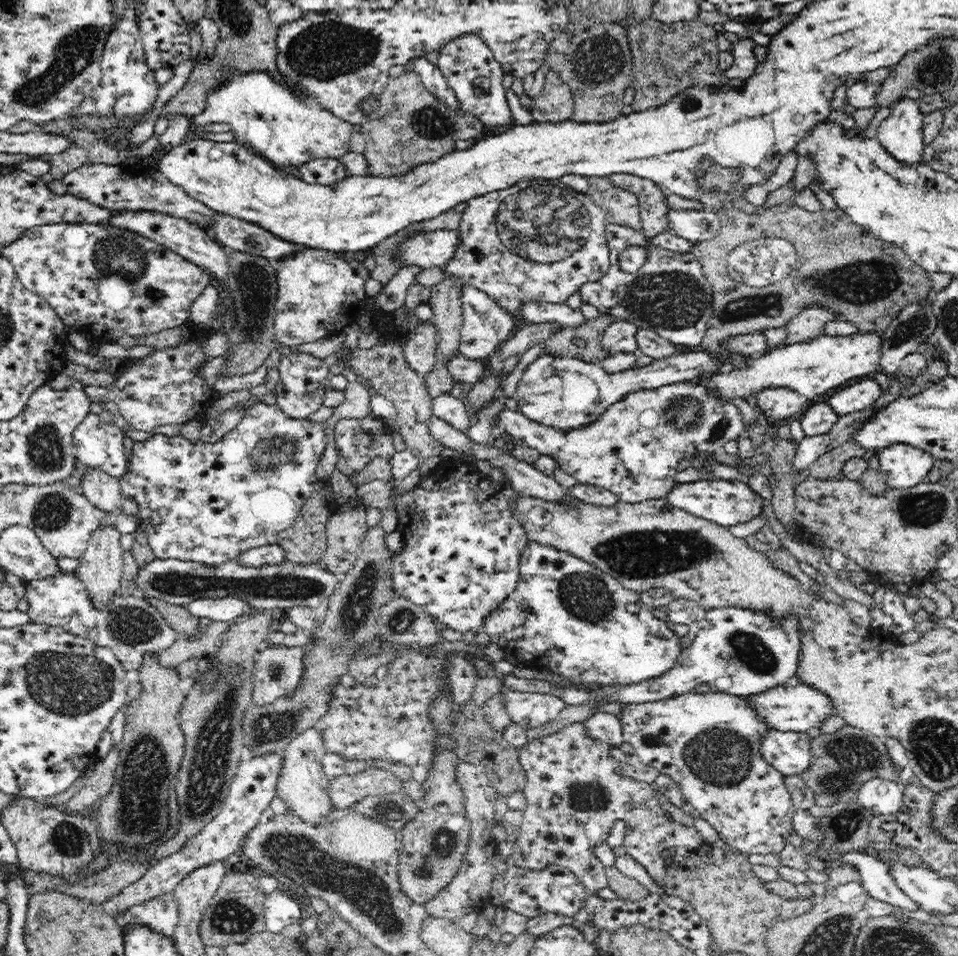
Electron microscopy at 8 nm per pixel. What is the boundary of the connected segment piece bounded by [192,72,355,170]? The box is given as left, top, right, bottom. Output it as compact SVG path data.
M252 73L240 75L232 79L223 90L216 91L210 98L210 108L202 115L192 118L195 128L201 129L212 122L226 122L232 126L232 132L236 134L236 142L253 154L264 157L278 169L302 168L316 159L341 159L351 151L351 142L355 125L347 120L337 117L331 110L322 109L320 106L310 104L296 96L296 93L288 91L284 86L274 82L266 73Z

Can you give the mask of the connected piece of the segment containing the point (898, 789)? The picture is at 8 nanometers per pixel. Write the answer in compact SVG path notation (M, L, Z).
M878 777L861 784L855 802L862 808L874 806L876 810L880 810L878 814L890 814L901 807L902 800L903 790L900 783Z

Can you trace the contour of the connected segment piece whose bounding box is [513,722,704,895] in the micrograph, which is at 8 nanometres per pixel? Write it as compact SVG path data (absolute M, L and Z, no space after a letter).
M576 722L550 736L534 738L519 749L519 760L527 776L523 795L528 806L523 812L522 824L513 831L514 866L533 871L545 869L550 865L567 868L580 879L588 894L594 895L598 890L609 886L605 867L594 855L594 850L596 846L607 842L617 820L625 820L628 823L624 844L627 854L642 864L658 884L662 880L662 874L665 874L668 852L673 851L676 846L692 849L704 842L694 827L668 821L666 812L659 807L649 783L621 773L617 759L611 754L613 748L609 743L592 737L587 722Z

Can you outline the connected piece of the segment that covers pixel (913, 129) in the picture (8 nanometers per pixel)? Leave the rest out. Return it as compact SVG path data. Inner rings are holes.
M902 97L891 107L889 116L881 122L876 137L884 145L884 148L887 148L887 151L896 157L896 160L902 160L909 164L921 162L923 148L920 128L922 128L923 116L918 100Z

